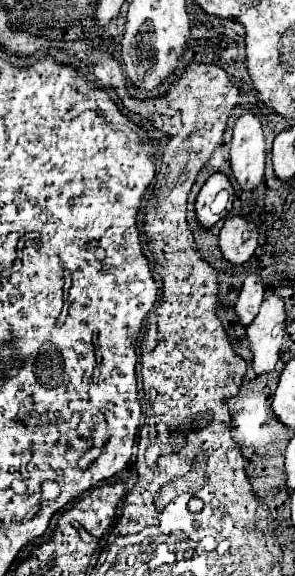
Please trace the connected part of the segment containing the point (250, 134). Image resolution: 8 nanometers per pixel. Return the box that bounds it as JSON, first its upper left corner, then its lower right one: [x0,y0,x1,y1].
[230,114,266,190]

